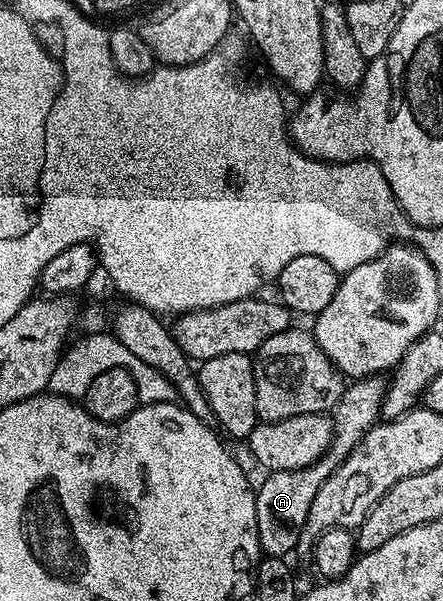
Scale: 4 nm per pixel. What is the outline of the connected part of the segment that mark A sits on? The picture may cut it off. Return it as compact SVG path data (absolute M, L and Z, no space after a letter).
M369 376L357 378L345 385L344 395L331 411L332 439L330 448L314 464L297 470L274 470L265 473L256 491L256 515L258 516L258 540L260 549L269 558L287 559L300 543L300 529L306 524L306 516L310 516L310 504L314 504L314 496L318 496L318 488L326 484L326 480L350 456L350 452L362 440L366 431L381 421L380 406L384 403L386 382L383 377Z

